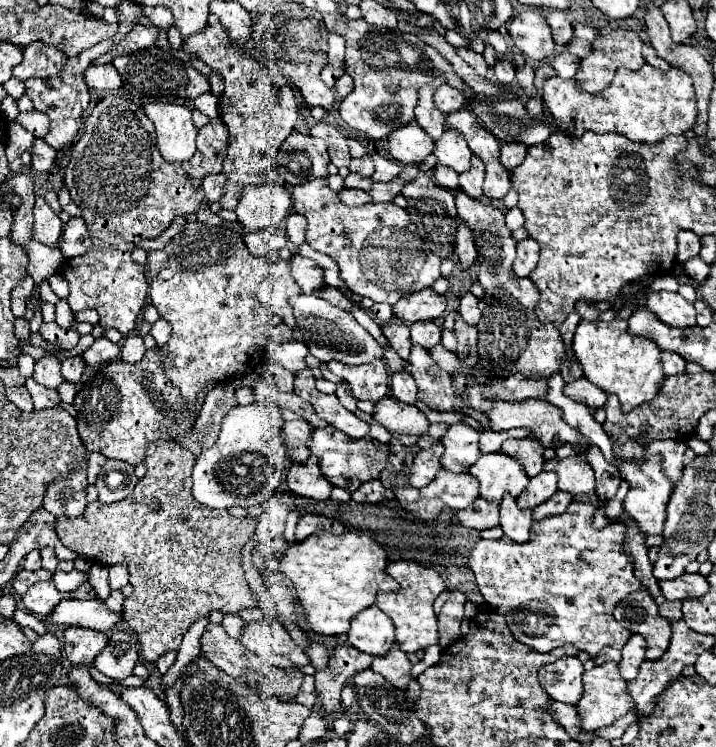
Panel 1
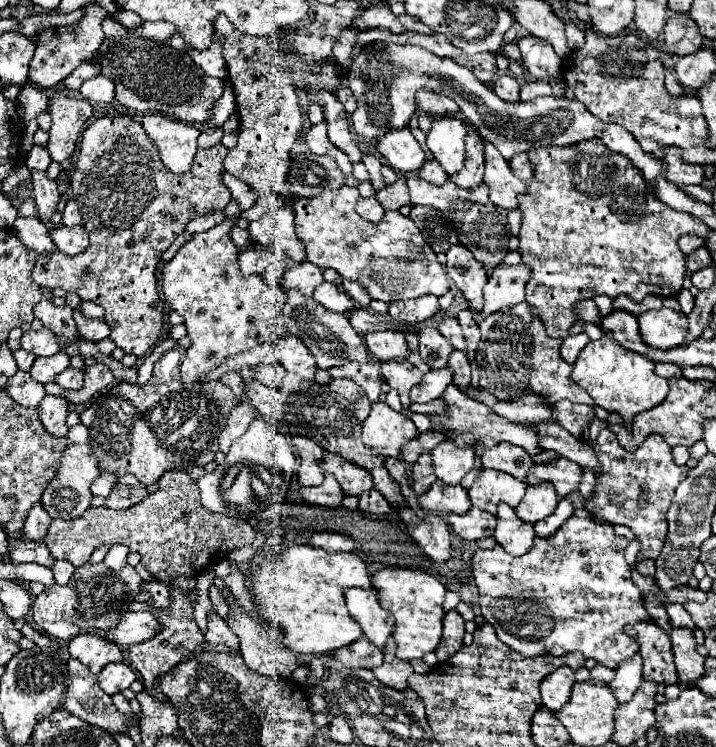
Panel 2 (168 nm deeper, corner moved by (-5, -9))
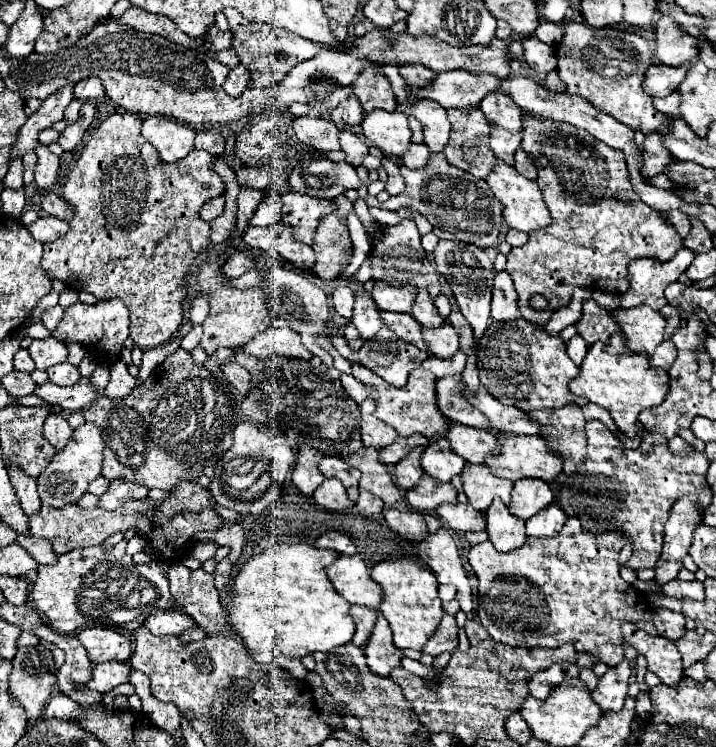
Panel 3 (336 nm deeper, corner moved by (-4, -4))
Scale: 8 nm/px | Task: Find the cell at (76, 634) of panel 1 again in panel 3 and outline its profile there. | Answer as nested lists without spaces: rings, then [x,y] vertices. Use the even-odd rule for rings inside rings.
[[[85,628],[77,634],[77,638],[85,646],[87,656],[93,664],[101,664],[107,660],[127,662],[131,658],[131,642],[117,630]]]

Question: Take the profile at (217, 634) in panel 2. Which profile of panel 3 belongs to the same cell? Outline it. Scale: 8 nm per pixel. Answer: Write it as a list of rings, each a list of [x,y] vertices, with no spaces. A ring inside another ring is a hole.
[[[183,564],[169,568],[169,584],[173,598],[183,606],[183,610],[201,626],[207,636],[221,634],[225,630],[227,612],[219,602],[219,592],[213,586],[213,576],[201,568],[189,570]]]

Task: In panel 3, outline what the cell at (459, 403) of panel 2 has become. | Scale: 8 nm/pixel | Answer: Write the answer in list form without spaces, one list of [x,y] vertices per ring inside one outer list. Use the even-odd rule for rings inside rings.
[[[353,364],[353,376],[359,382],[369,384],[369,386],[373,386],[377,390],[377,394],[379,394],[379,398],[377,398],[377,410],[375,410],[377,418],[381,418],[383,422],[391,424],[401,436],[423,434],[423,436],[427,436],[433,442],[437,442],[441,438],[447,438],[451,422],[449,422],[449,418],[437,406],[435,380],[433,380],[433,374],[429,370],[423,370],[423,368],[413,370],[413,374],[409,376],[407,386],[403,386],[403,388],[389,386],[385,380],[377,378],[377,374],[373,374],[369,368],[359,366],[359,364]]]

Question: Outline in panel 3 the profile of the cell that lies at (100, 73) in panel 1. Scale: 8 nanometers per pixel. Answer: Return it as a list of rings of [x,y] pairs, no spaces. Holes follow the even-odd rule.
[[[91,76],[91,78],[85,78],[75,84],[75,98],[77,100],[91,100],[91,98],[99,98],[99,96],[105,96],[105,88],[99,78]]]

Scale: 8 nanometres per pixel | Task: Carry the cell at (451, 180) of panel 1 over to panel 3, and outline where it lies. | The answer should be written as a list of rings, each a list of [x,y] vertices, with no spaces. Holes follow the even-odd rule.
[[[413,144],[409,154],[405,154],[405,158],[401,158],[401,160],[403,160],[403,164],[407,168],[423,168],[429,162],[429,154],[431,152],[429,152],[429,148],[425,144]]]

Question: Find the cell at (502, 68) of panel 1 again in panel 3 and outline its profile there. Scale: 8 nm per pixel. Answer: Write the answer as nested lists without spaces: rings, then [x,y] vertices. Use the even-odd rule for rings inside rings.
[[[501,90],[489,92],[481,100],[479,108],[487,116],[487,120],[497,124],[497,126],[503,126],[507,130],[519,130],[521,128],[521,112],[523,110],[517,108],[513,98],[509,98],[509,94],[505,94]]]

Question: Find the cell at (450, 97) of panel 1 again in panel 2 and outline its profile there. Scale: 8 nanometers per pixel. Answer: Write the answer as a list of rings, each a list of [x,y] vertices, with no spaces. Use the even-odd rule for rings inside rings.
[[[426,89],[418,91],[416,103],[418,103],[418,111],[430,113],[430,115],[448,115],[448,113],[454,113],[458,109],[458,105],[452,99],[448,99],[446,95],[432,93]]]

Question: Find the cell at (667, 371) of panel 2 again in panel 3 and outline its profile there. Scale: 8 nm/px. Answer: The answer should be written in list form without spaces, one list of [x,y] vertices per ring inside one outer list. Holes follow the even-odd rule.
[[[669,340],[669,342],[661,342],[661,346],[657,346],[657,350],[653,352],[653,356],[649,358],[649,362],[657,368],[663,368],[663,370],[669,370],[671,364],[675,362],[677,358],[677,348],[675,344]]]

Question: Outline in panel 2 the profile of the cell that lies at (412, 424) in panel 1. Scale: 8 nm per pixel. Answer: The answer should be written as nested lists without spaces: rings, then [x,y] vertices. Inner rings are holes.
[[[374,403],[372,405],[372,411],[370,415],[366,417],[364,421],[364,427],[362,427],[362,441],[368,449],[372,449],[374,453],[378,455],[384,455],[384,457],[398,457],[400,453],[400,447],[408,441],[412,441],[414,437],[418,437],[418,429],[416,425],[412,423],[412,419],[408,419],[406,415],[402,413],[396,413],[392,407],[388,407],[386,403]]]

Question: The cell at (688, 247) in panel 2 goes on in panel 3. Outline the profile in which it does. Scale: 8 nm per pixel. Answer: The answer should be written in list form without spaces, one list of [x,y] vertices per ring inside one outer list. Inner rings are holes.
[[[671,210],[671,212],[665,212],[665,218],[669,218],[669,222],[675,224],[675,230],[681,238],[685,238],[689,232],[691,232],[691,222],[689,222],[689,216],[685,216],[683,212],[679,210]]]

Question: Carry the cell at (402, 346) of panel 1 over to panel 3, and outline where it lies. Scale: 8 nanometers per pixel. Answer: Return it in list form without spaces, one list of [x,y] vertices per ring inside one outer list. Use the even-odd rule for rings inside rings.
[[[359,292],[355,296],[355,308],[353,308],[351,322],[355,324],[363,340],[371,340],[381,330],[383,322],[381,322],[379,310],[367,292]]]

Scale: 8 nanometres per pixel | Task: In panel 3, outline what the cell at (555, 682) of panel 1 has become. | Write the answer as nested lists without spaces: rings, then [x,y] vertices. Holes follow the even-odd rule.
[[[553,664],[553,666],[549,666],[547,670],[537,672],[537,674],[529,680],[531,696],[533,696],[533,698],[539,698],[539,700],[545,700],[545,698],[549,698],[551,690],[557,688],[563,680],[565,680],[563,668],[561,668],[559,664]]]

